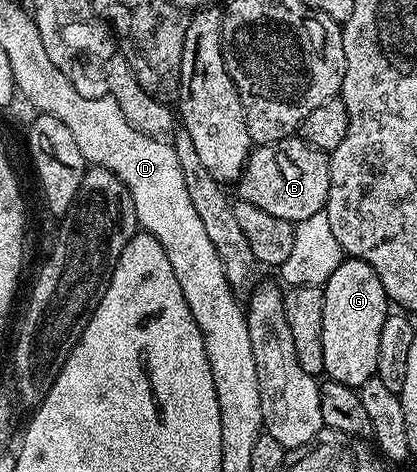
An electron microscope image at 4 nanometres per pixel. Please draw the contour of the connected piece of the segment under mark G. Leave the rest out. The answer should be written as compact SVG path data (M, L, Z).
M344 258L322 285L325 310L321 314L321 346L325 350L326 379L356 390L377 375L377 354L381 350L381 326L389 315L387 292L369 262Z

